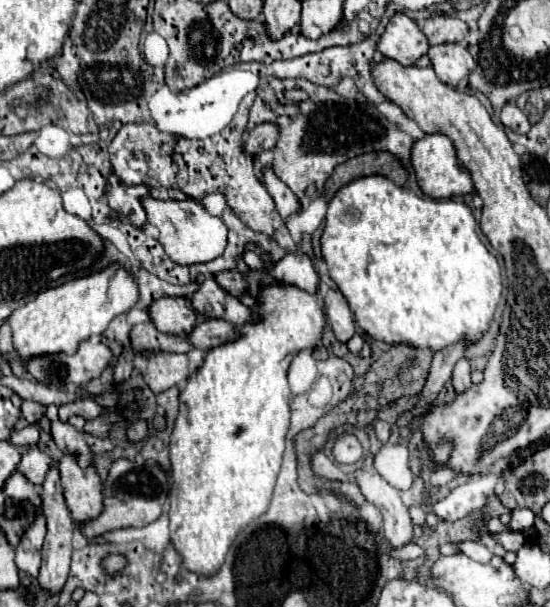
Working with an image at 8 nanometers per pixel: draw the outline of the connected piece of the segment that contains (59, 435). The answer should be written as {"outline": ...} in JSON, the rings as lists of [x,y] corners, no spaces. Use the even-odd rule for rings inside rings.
{"outline":[[[49,405],[45,415],[51,419],[51,435],[57,443],[57,447],[63,453],[75,453],[79,455],[79,463],[91,463],[93,461],[93,453],[89,451],[83,433],[77,431],[71,423],[61,421],[57,415],[57,405]]]}

